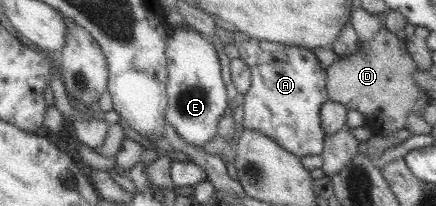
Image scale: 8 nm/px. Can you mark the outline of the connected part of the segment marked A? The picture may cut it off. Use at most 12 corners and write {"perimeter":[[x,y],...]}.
{"perimeter":[[232,43],[251,71],[242,129],[321,155],[326,72],[308,48]]}

